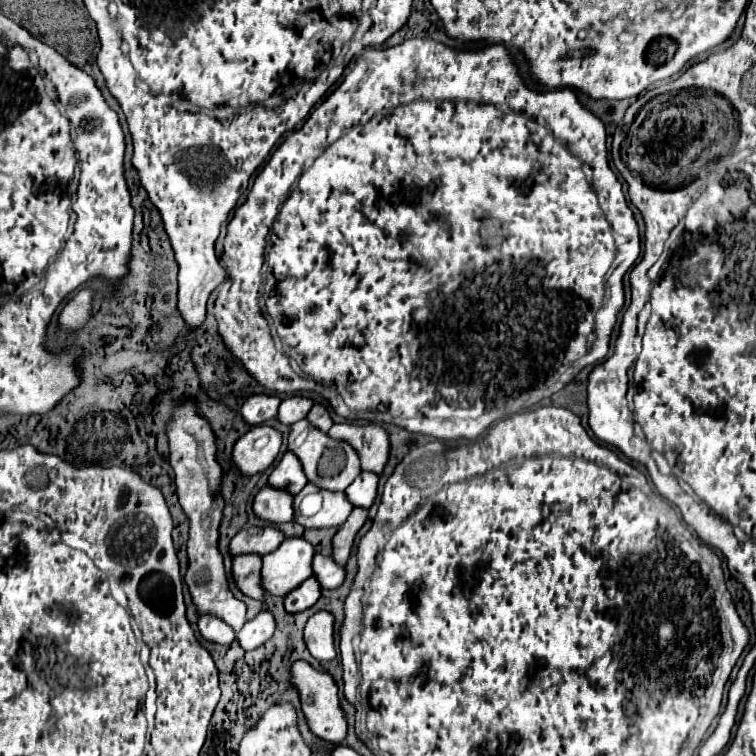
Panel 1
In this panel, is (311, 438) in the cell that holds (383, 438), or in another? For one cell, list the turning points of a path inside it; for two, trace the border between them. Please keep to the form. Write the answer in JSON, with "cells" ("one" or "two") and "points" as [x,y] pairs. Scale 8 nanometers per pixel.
{"cells":"two","points":[[327,433],[327,435],[329,435],[331,439],[336,439],[337,441],[348,443],[348,446],[351,446],[352,450],[356,451],[362,471]]}

